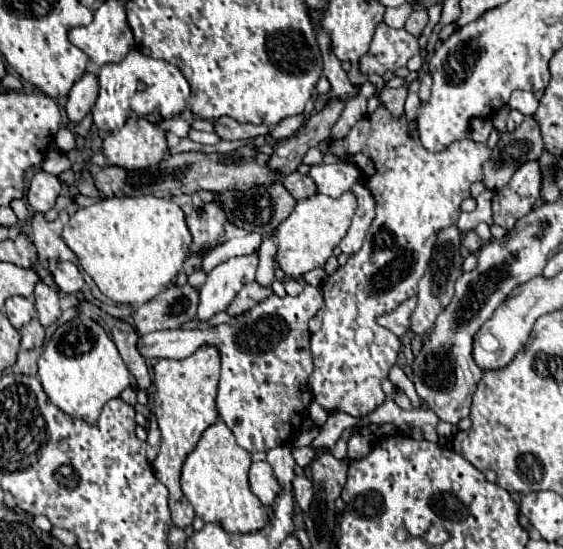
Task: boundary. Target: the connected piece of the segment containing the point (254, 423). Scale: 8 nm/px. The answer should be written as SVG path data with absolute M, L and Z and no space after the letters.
M306 284L304 292L300 296L286 296L278 298L276 294L266 298L264 302L256 304L252 310L230 318L230 322L214 326L210 330L158 330L140 336L138 350L144 358L186 358L196 352L202 344L218 346L220 350L221 370L216 396L216 408L220 418L226 422L226 426L236 436L236 442L246 448L248 452L264 450L284 446L296 440L296 436L302 432L302 424L308 418L308 408L312 402L310 392L310 372L314 370L314 362L310 356L310 330L308 322L316 312L322 308L322 292L320 288L314 288Z

